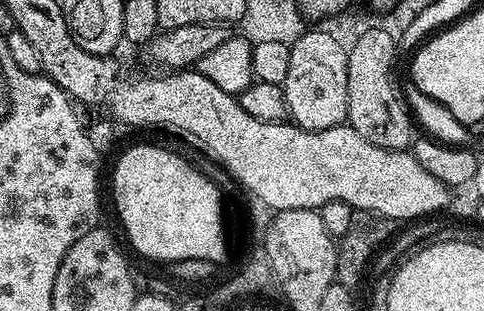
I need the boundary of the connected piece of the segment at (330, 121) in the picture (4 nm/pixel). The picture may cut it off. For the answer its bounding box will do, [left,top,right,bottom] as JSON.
[282,30,348,132]

